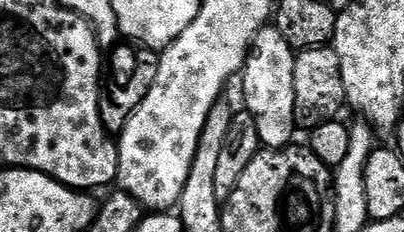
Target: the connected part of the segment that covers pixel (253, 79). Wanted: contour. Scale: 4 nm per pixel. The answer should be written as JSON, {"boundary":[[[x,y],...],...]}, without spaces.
{"boundary":[[[268,25],[257,33],[257,37],[251,42],[251,48],[247,54],[247,64],[241,72],[243,79],[243,99],[246,110],[251,112],[253,121],[257,121],[257,133],[259,142],[264,148],[278,149],[292,146],[291,139],[297,134],[295,126],[295,106],[293,105],[293,65],[295,64],[296,52],[292,51],[289,41],[281,37],[281,33],[274,25]]]}

